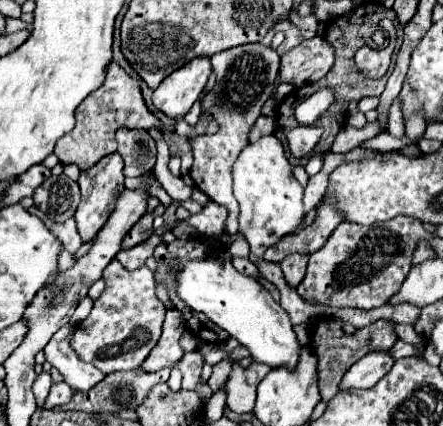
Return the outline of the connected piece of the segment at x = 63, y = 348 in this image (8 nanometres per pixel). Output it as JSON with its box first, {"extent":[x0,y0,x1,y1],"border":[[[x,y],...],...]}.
{"extent":[45,327,105,391],"border":[[[61,327],[51,341],[45,345],[45,359],[63,375],[65,383],[73,387],[73,391],[89,391],[95,383],[99,383],[105,373],[95,365],[81,361],[75,351],[69,347],[69,339],[73,335],[73,327]]]}

